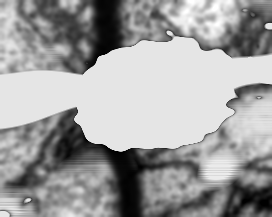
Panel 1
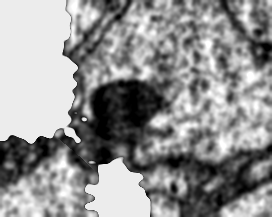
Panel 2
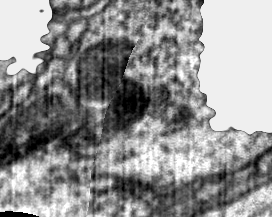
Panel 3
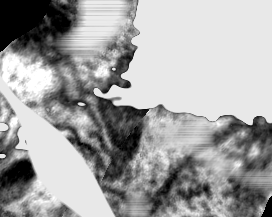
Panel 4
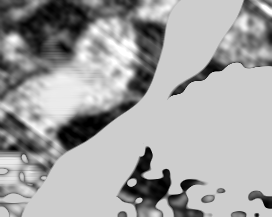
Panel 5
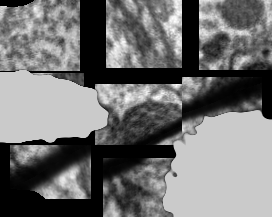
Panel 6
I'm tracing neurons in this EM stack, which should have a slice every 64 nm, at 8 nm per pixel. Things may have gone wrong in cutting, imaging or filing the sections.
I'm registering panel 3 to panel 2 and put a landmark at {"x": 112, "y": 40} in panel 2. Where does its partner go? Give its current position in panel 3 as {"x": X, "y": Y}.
{"x": 116, "y": 4}

